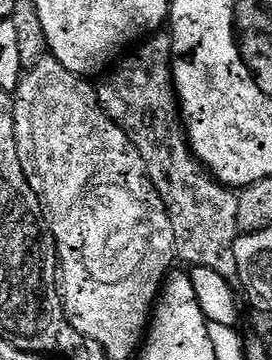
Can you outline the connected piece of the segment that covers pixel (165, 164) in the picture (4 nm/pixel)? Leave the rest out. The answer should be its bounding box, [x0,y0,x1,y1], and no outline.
[96,33,240,284]

